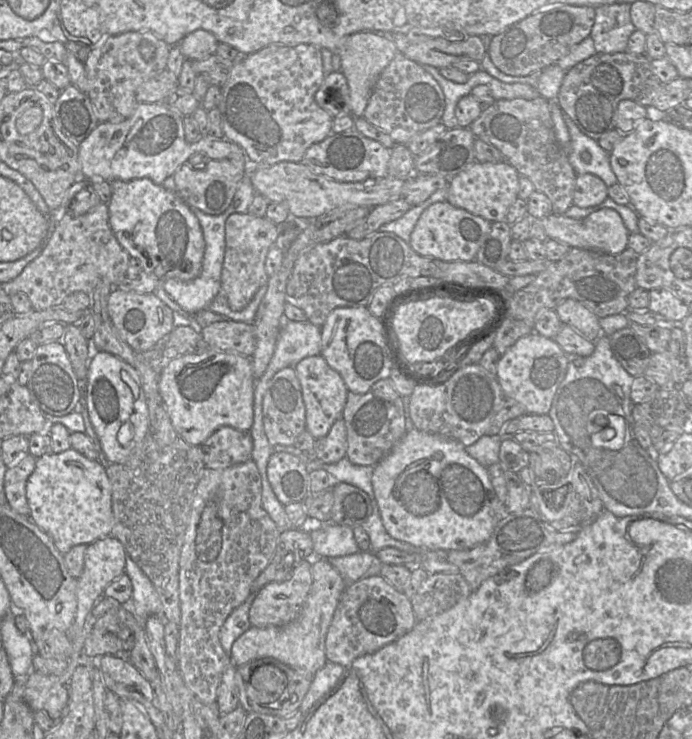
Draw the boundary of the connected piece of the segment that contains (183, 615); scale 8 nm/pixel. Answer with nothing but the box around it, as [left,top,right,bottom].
[88,284,281,705]

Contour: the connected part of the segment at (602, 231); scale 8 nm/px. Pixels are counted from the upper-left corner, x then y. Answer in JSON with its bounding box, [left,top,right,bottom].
[534,208,630,254]

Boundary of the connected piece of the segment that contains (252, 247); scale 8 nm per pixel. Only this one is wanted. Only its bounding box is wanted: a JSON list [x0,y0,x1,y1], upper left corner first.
[221,213,284,311]

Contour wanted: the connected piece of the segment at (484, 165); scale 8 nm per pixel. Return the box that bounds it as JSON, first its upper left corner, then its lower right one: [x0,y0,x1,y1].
[447,161,521,222]

